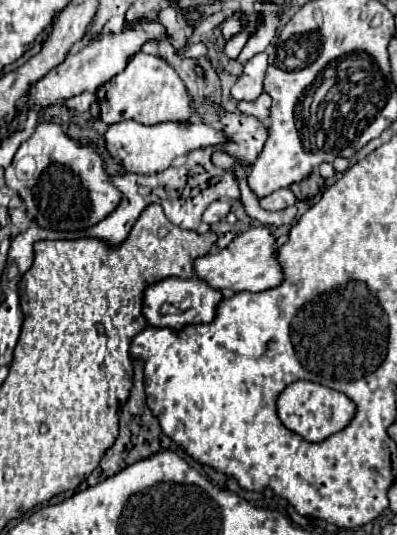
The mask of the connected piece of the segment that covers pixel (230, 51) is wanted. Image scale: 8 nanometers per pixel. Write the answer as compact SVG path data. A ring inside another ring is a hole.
M236 35L234 39L230 39L230 41L226 43L226 47L224 47L224 53L226 53L226 57L230 57L230 59L236 59L236 57L240 55L242 47L246 45L246 41L248 41L248 35Z

